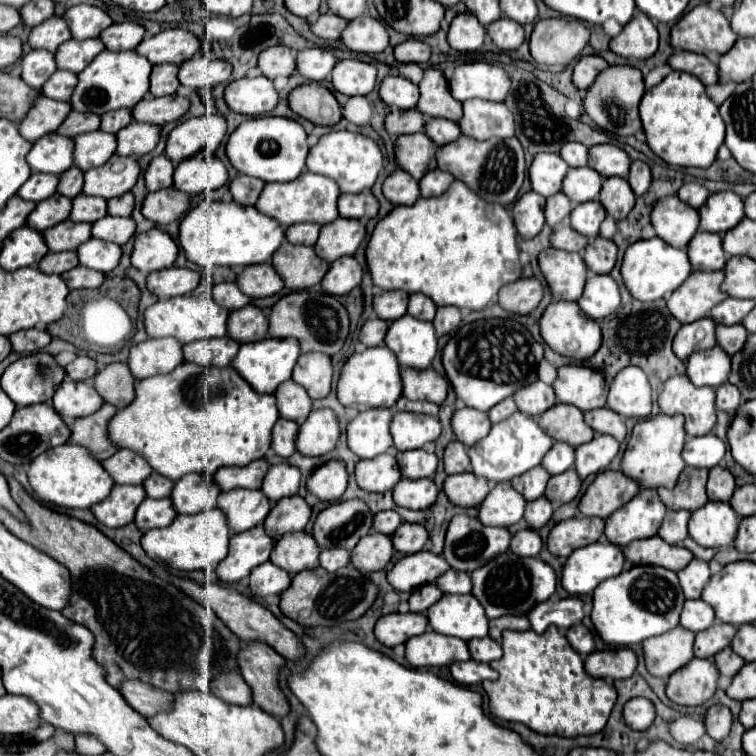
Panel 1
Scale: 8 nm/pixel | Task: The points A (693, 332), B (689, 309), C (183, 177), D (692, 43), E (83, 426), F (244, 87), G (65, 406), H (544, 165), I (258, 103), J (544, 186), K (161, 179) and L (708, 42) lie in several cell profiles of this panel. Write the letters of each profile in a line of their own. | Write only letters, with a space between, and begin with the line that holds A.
A
B
C
D L
E
F I
G
H J
K

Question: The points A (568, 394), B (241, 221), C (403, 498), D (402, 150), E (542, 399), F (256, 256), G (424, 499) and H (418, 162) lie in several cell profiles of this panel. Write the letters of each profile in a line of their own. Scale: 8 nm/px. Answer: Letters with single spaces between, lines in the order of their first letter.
A
B F
C G
D H
E

